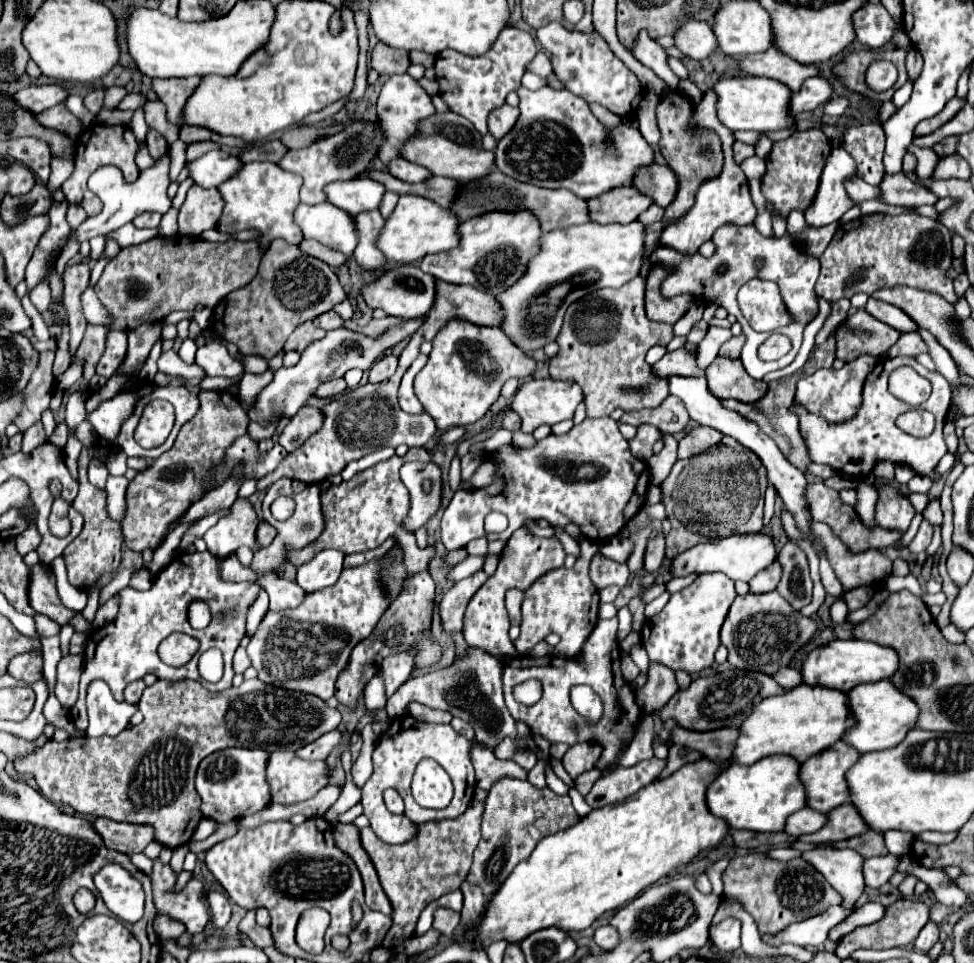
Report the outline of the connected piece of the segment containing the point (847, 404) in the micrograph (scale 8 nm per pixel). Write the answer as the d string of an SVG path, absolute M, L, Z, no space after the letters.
M858 356L852 362L846 362L842 370L818 370L812 376L806 376L798 382L798 392L796 392L796 400L798 404L806 404L806 408L810 408L810 412L826 416L828 420L848 420L850 416L854 416L854 412L858 410L858 404L862 402L862 384L868 376L868 372L876 366L876 358L874 356Z

